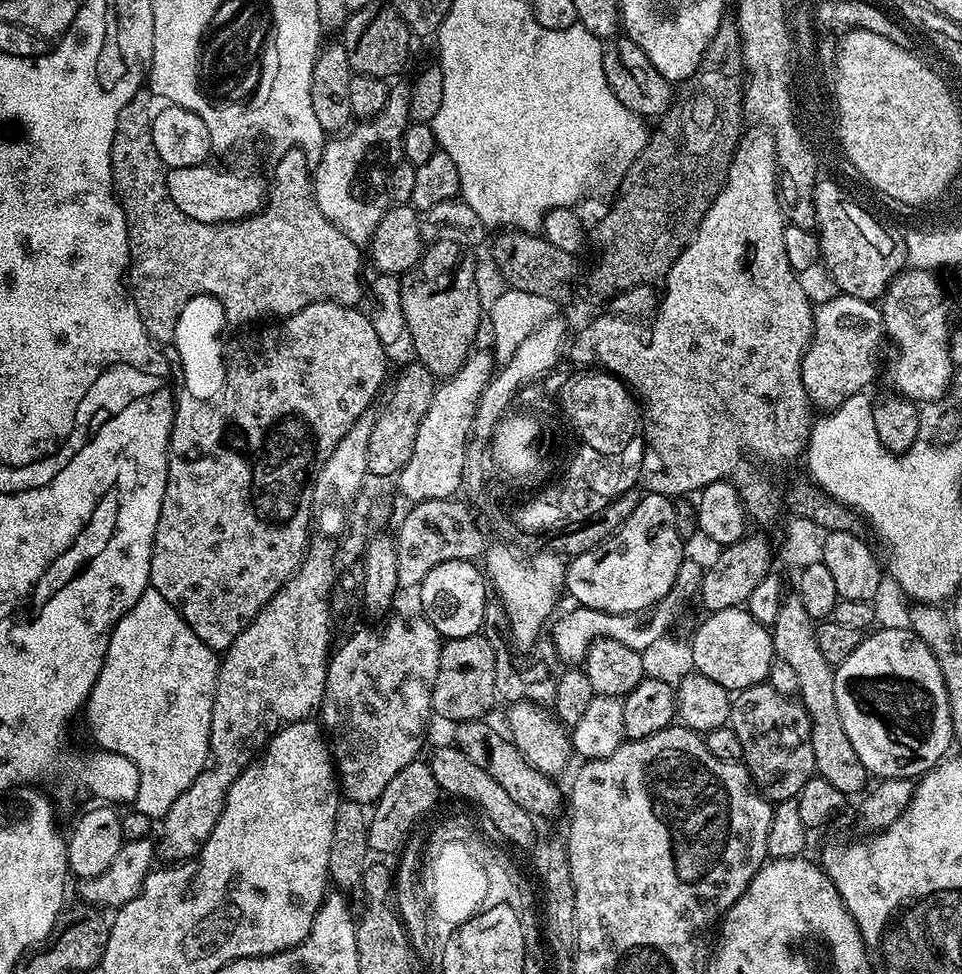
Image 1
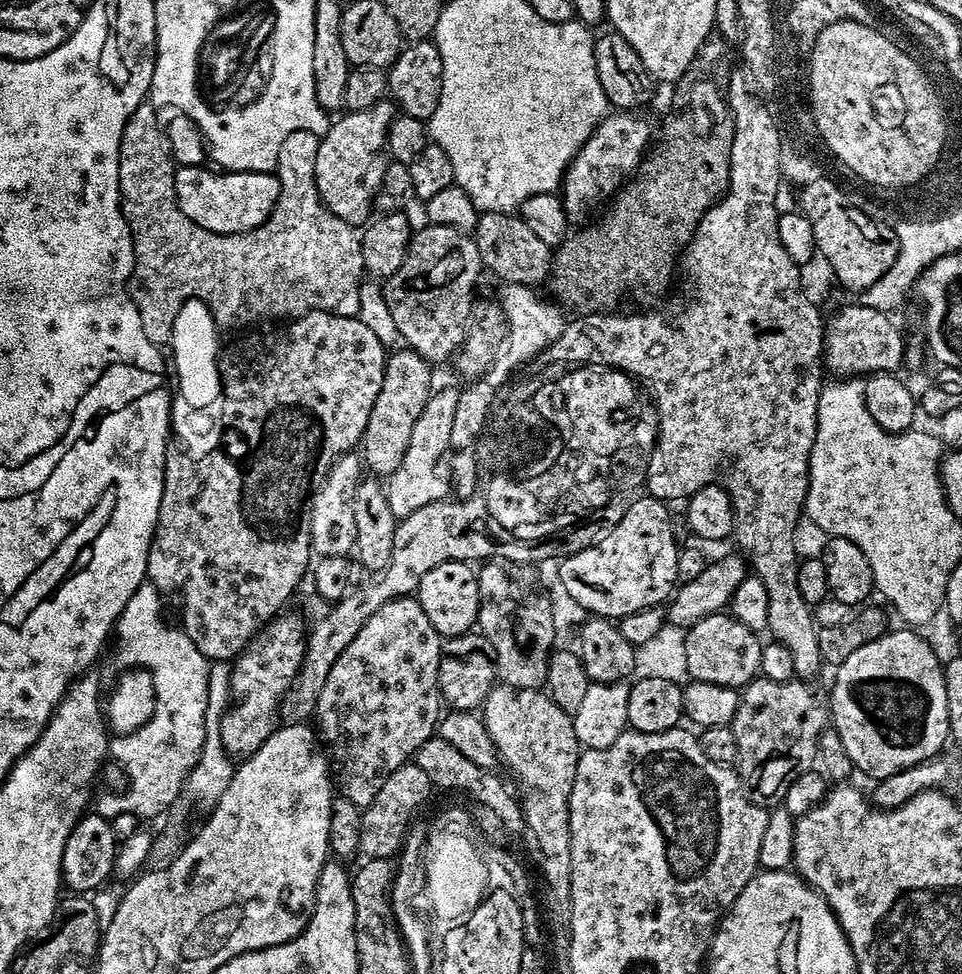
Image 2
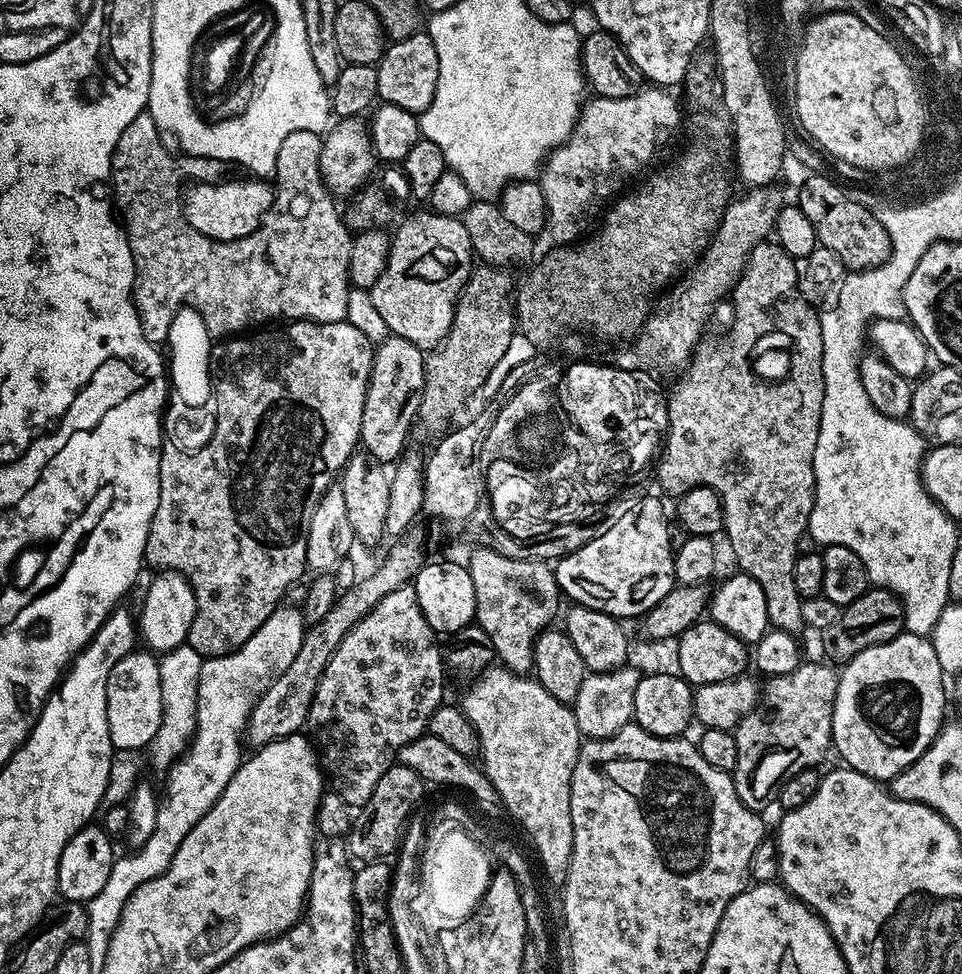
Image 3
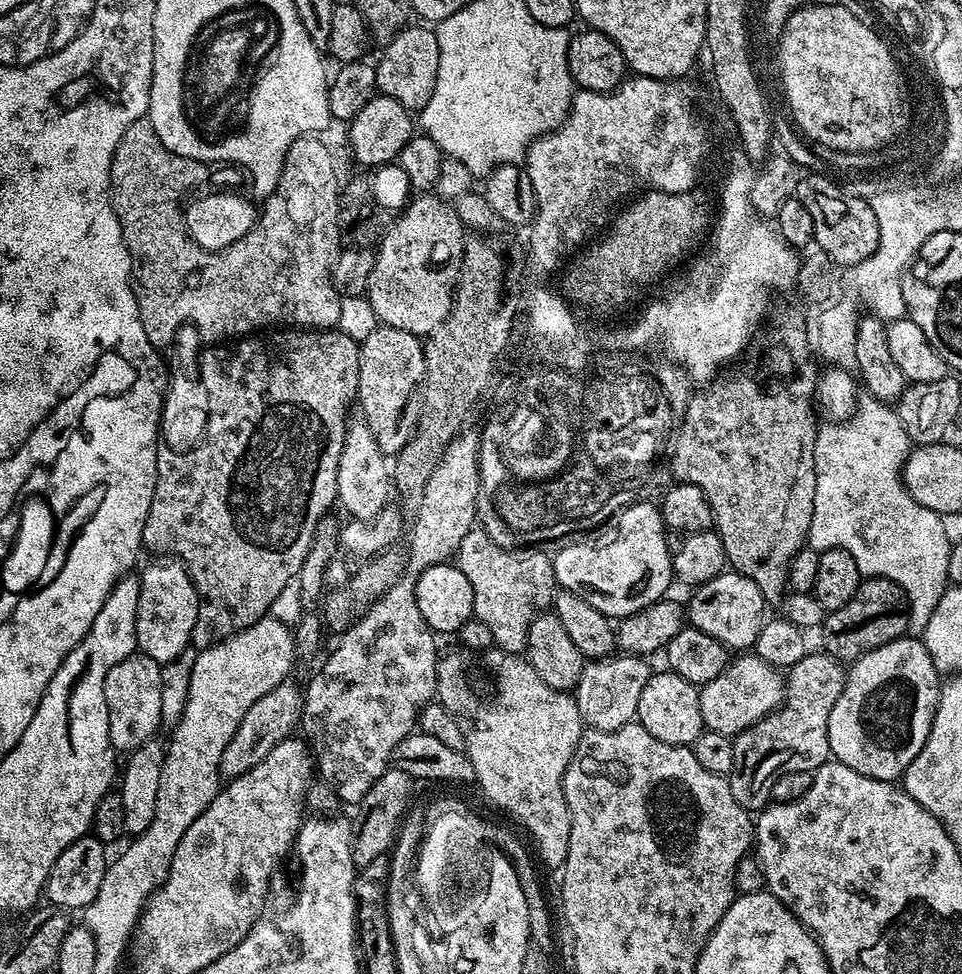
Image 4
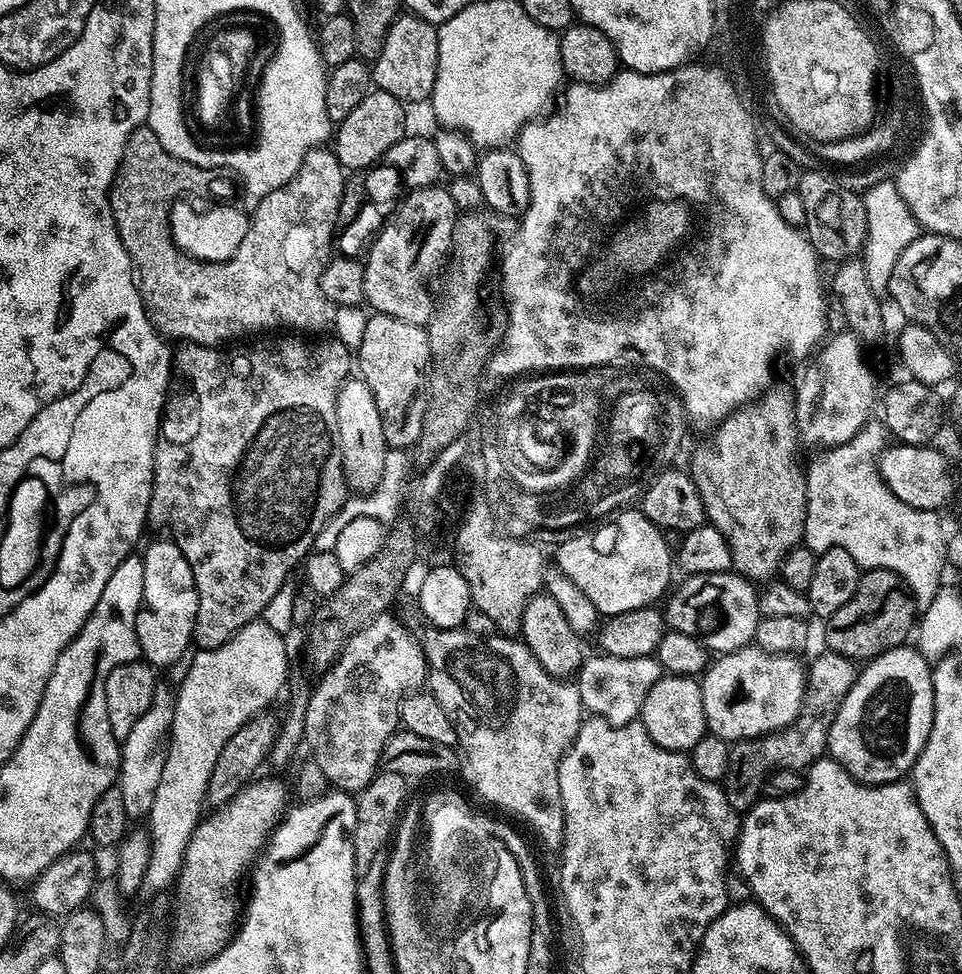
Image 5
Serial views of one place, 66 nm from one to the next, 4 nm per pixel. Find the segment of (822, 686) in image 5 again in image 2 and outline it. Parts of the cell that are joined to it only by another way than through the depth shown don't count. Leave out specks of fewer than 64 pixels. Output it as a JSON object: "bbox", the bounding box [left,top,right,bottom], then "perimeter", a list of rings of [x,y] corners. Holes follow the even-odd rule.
{"bbox":[730,674,830,810],"perimeter":[[[760,674],[744,685],[740,692],[740,701],[730,725],[734,730],[734,739],[738,741],[738,775],[749,800],[765,810],[783,805],[786,790],[794,786],[794,782],[803,772],[813,771],[817,763],[820,735],[830,724],[830,708],[825,701],[824,704],[820,701],[819,694],[812,687],[811,683],[799,678],[774,682]]]}

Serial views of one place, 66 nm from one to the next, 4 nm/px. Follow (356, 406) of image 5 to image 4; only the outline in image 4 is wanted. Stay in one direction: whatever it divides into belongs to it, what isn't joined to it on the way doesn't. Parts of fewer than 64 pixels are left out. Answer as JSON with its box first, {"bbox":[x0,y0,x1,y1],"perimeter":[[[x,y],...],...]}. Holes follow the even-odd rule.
{"bbox":[336,419,393,522],"perimeter":[[[353,419],[344,435],[342,454],[338,458],[336,499],[339,507],[344,507],[352,515],[349,517],[357,521],[370,522],[383,508],[389,507],[388,495],[391,497],[393,492],[389,457],[378,446],[374,434],[370,434],[370,426],[363,419]]]}

